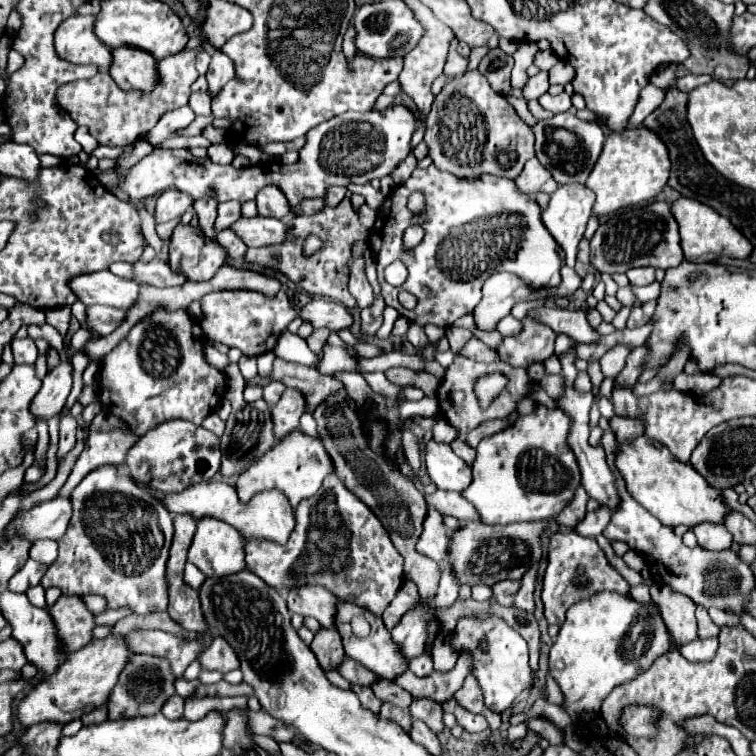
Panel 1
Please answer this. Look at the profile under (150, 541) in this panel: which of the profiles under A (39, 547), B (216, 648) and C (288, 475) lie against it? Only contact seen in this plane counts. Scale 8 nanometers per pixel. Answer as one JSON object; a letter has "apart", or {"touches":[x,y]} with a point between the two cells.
{"A":{"touches":[57,552]},"B":"apart","C":"apart"}

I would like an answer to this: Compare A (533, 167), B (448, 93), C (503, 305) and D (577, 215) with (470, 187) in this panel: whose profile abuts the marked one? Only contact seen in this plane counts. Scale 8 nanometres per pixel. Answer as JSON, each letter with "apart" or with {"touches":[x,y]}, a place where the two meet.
{"A":{"touches":[521,190]},"B":{"touches":[471,176]},"C":{"touches":[515,276]},"D":{"touches":[552,236]}}

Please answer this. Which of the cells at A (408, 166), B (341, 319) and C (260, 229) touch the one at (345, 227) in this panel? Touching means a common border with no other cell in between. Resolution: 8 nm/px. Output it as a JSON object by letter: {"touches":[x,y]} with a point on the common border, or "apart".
{"A":"apart","B":{"touches":[333,300]},"C":{"touches":[275,243]}}

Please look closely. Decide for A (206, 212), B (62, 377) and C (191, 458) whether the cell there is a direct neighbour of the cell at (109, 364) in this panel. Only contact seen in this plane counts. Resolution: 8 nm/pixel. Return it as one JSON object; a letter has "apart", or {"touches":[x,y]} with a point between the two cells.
{"A":"apart","B":"apart","C":{"touches":[170,420]}}

